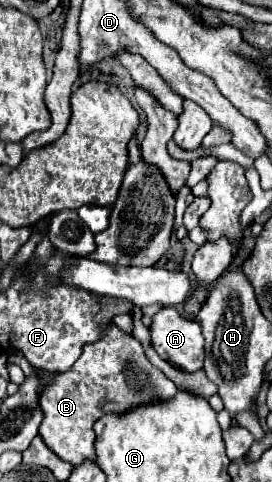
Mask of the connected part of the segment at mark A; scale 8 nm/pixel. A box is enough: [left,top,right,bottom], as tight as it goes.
[151,307,203,371]

